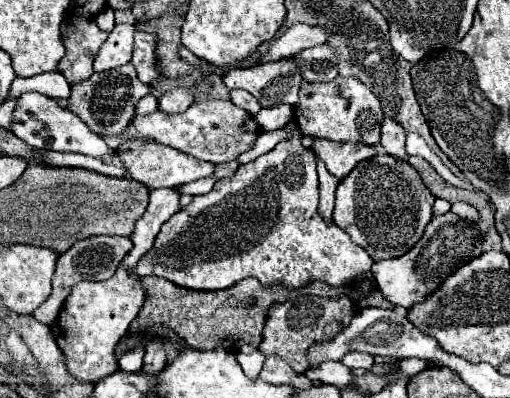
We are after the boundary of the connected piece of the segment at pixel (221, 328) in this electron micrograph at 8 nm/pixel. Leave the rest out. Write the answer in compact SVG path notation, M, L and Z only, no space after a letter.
M145 277L145 305L141 307L137 319L129 325L131 333L145 331L151 325L167 325L171 331L179 333L181 339L185 339L195 349L217 349L223 347L225 351L237 353L243 345L259 347L267 311L275 303L285 303L293 299L295 295L339 295L345 293L353 301L357 301L357 289L353 285L347 287L329 287L325 283L313 283L307 287L301 287L297 291L285 289L283 285L265 287L257 283L257 279L243 279L235 283L229 289L221 291L195 291L187 287L173 285L171 281L165 281L161 277Z

